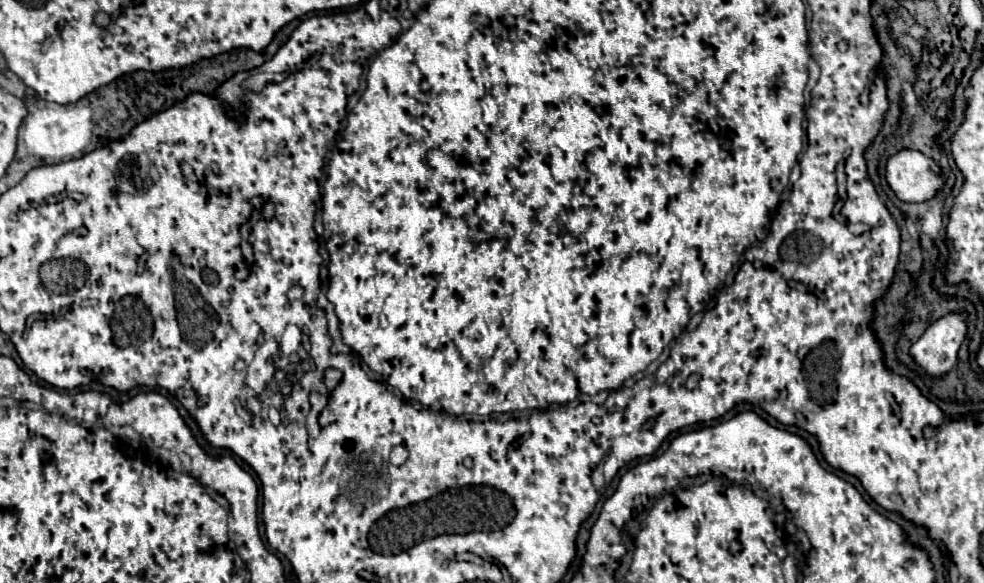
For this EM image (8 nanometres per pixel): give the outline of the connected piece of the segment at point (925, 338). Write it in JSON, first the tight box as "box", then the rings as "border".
{"box":[909,314,967,378],"border":[[[949,314],[933,322],[923,336],[913,342],[909,354],[927,376],[943,378],[957,362],[959,346],[967,332],[965,314]]]}

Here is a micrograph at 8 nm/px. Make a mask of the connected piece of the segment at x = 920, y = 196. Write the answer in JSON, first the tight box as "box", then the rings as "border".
{"box":[885,148,943,202],"border":[[[909,148],[889,156],[885,178],[895,196],[903,202],[925,202],[943,186],[939,166],[925,154]]]}

